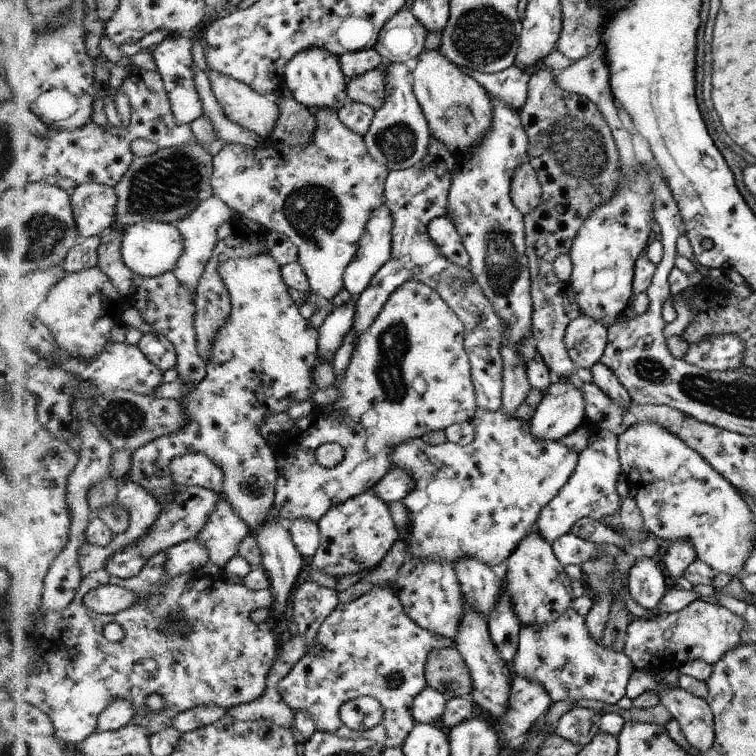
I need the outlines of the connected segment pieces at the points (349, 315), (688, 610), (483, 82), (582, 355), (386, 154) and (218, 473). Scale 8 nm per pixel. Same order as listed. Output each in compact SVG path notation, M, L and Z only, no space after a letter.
M357 297L342 305L335 305L333 312L328 315L324 324L318 328L320 334L319 356L331 363L335 351L342 345L345 335L353 328Z
M694 600L680 612L674 614L658 614L650 619L632 618L627 627L627 636L623 653L630 658L636 670L651 670L652 672L678 670L686 661L700 660L708 665L718 663L722 656L734 647L738 647L741 642L741 633L744 629L745 621L740 615L732 613L725 607L704 602L704 600Z
M509 67L498 73L482 73L478 70L467 71L486 91L502 103L508 104L514 109L521 109L527 102L528 84L530 74L526 70Z
M582 314L565 332L565 348L577 368L591 369L607 346L608 326Z
M384 62L384 72L388 76L386 100L382 108L375 111L372 127L365 135L368 153L389 171L401 171L414 167L428 154L432 133L426 121L424 110L420 106L413 90L412 69L410 63Z
M189 453L177 457L170 466L175 482L185 486L198 486L225 493L226 472L209 455Z

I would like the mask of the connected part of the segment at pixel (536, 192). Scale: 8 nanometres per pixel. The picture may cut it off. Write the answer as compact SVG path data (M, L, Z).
M528 159L514 172L512 183L512 200L517 210L525 216L530 215L541 204L541 184L537 173Z

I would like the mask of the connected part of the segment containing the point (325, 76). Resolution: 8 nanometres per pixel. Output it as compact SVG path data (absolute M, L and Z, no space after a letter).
M310 47L294 56L285 68L284 80L294 99L312 111L316 108L338 110L351 101L348 96L348 79L342 73L339 57L326 48Z

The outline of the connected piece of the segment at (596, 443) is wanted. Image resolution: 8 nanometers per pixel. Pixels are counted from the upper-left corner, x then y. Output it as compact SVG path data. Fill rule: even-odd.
M598 429L589 437L586 448L579 454L577 469L570 476L569 483L550 500L549 505L541 512L536 530L550 543L570 532L577 520L590 517L608 527L618 520L621 497L616 491L616 483L621 472L619 453L617 450L618 436L615 433Z

